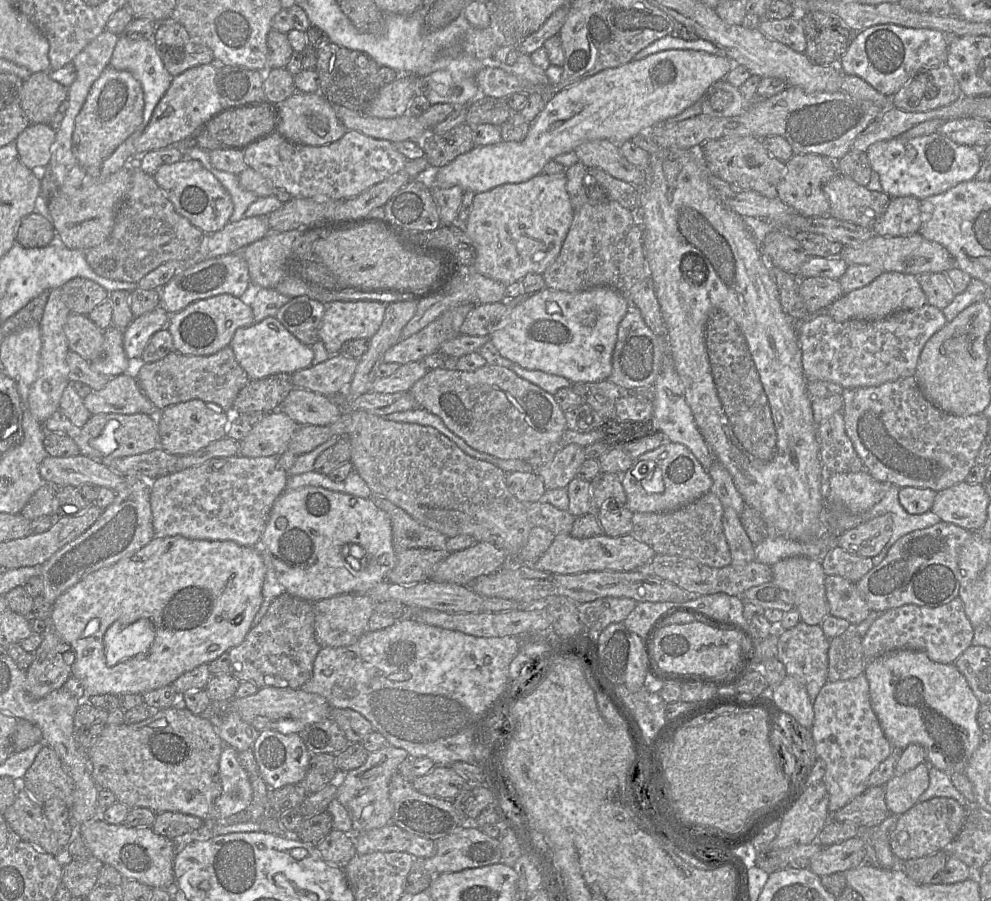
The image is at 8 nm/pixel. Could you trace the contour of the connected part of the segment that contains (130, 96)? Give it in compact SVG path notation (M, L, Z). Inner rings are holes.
M109 64L93 83L83 107L75 119L72 152L88 176L99 178L104 161L141 126L143 111L144 95L140 82L130 72L116 70Z

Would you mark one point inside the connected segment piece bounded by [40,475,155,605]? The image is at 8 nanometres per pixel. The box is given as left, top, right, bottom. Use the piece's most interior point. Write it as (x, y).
(125, 526)

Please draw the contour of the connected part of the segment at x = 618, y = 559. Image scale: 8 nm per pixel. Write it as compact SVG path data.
M570 534L556 535L552 544L535 562L538 570L557 574L577 574L590 571L633 571L646 568L657 553L632 534L610 537L605 534L576 538Z

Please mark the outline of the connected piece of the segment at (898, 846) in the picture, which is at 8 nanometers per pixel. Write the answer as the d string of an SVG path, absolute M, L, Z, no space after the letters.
M935 797L919 801L898 817L894 829L889 834L891 850L900 861L921 858L937 851L946 851L960 833L965 819L966 808L955 799Z

